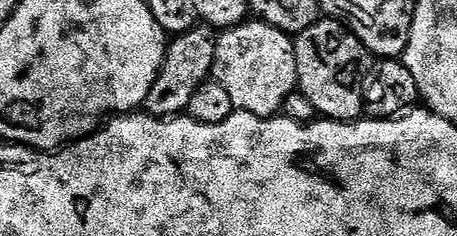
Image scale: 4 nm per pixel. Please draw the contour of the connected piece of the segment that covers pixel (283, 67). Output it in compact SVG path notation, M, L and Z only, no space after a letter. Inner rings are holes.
M256 18L222 31L217 36L212 79L227 90L236 111L256 116L278 115L284 109L285 99L298 91L294 37Z

